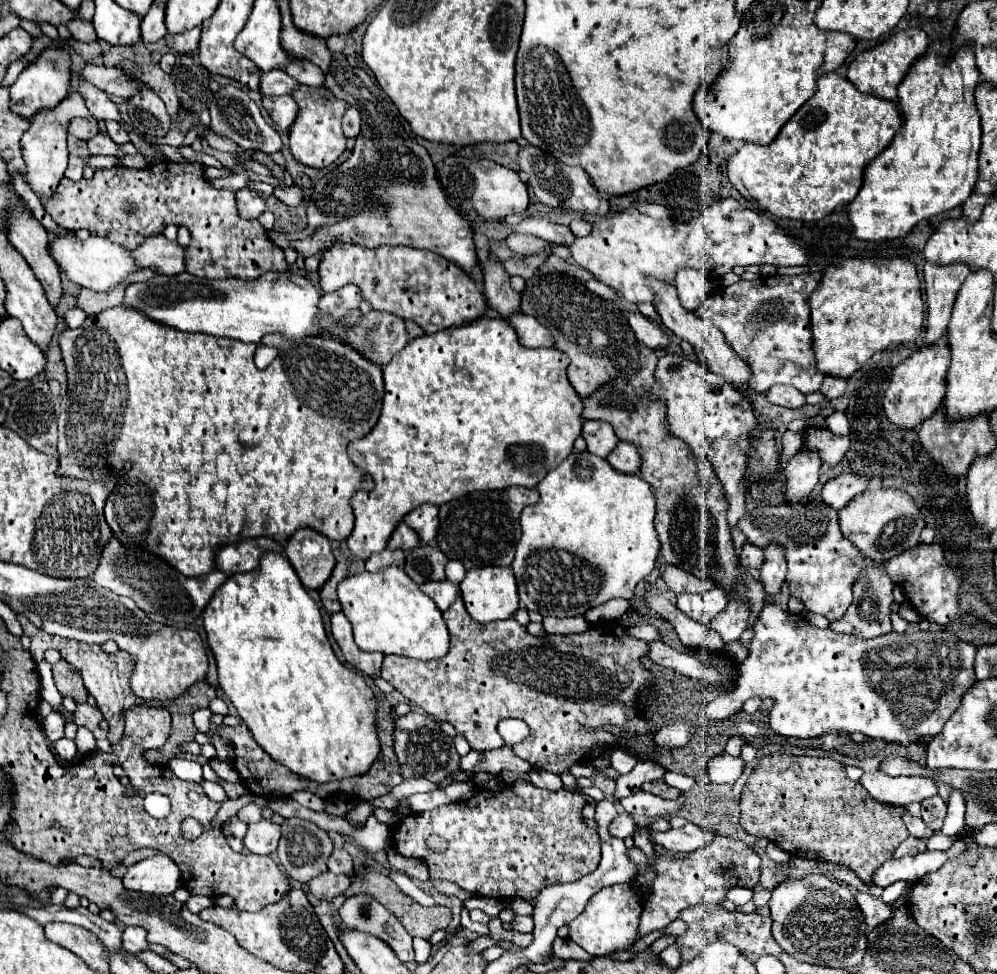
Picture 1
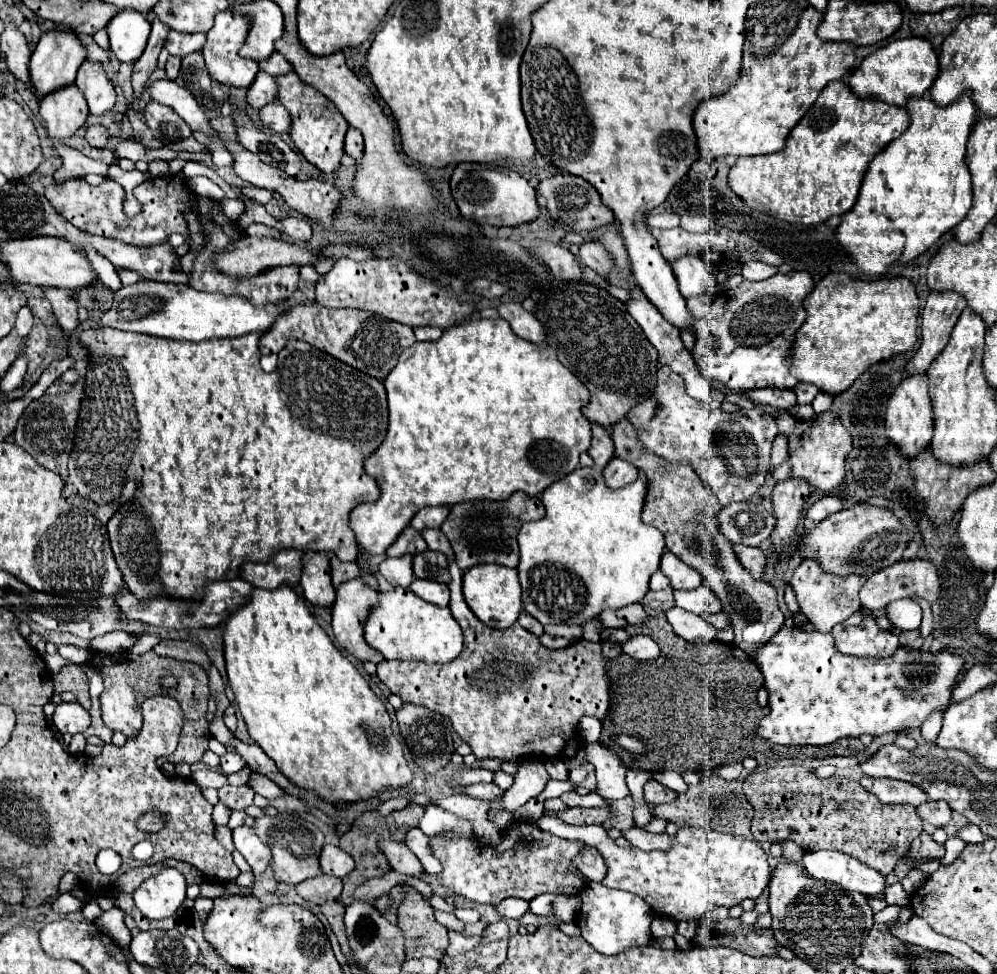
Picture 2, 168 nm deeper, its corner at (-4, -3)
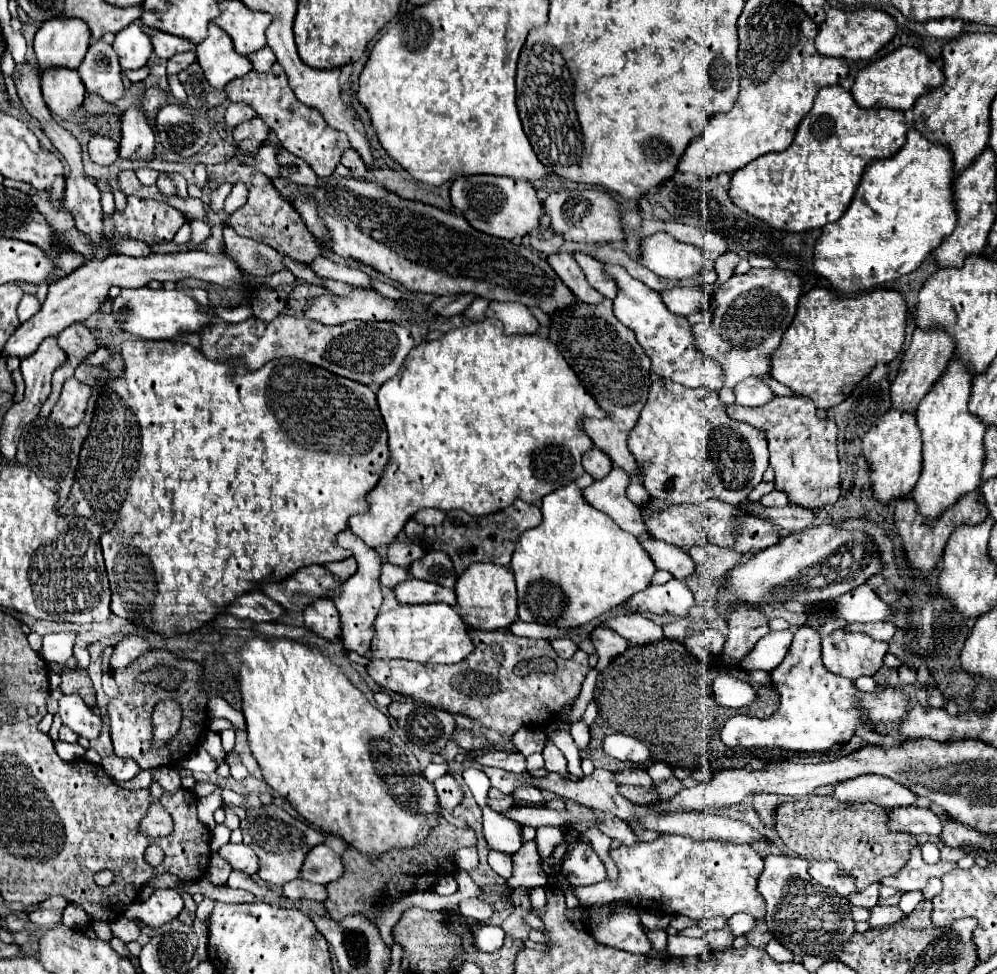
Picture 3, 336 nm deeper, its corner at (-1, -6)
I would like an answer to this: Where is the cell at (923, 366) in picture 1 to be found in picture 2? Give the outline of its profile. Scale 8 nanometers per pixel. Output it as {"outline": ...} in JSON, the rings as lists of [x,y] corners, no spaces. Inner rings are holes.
{"outline":[[[909,375],[905,377],[895,393],[887,401],[885,413],[885,435],[907,455],[915,457],[929,447],[933,435],[933,409],[929,403],[929,377],[927,375]]]}

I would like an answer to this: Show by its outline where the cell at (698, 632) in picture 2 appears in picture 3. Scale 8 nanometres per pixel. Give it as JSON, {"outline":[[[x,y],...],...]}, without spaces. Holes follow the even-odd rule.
{"outline":[[[704,630],[700,634],[694,634],[690,638],[686,638],[684,646],[698,658],[706,660],[710,656],[720,656],[722,648],[724,648],[726,636],[716,632],[716,630]]]}

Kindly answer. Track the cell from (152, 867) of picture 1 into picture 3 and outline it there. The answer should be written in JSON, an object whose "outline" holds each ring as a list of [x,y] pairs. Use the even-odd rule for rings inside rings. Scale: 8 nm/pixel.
{"outline":[[[174,888],[156,890],[142,906],[138,906],[138,920],[150,928],[160,928],[174,920],[184,908],[182,896]]]}

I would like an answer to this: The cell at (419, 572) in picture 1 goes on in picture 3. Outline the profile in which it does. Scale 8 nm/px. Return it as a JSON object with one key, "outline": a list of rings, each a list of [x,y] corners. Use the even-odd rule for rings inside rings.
{"outline":[[[428,552],[410,566],[410,574],[418,580],[434,582],[444,588],[454,588],[456,584],[452,562],[444,552]]]}

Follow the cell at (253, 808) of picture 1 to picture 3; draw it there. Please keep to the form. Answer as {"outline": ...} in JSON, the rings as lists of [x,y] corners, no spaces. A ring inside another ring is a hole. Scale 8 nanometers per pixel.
{"outline":[[[217,824],[211,830],[210,849],[212,852],[217,852],[223,845],[230,841],[231,830],[224,824]]]}

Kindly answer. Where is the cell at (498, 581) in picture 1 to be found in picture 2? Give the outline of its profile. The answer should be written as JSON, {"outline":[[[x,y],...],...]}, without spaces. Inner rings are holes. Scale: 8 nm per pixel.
{"outline":[[[477,565],[463,575],[463,595],[471,611],[493,629],[505,629],[513,625],[523,611],[521,603],[521,585],[515,569],[503,565]]]}

